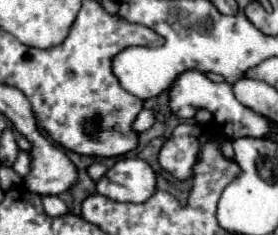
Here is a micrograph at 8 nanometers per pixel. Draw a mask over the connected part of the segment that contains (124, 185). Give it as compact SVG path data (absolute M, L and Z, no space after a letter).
M139 157L119 159L97 183L97 193L113 201L143 203L155 193L155 173Z

